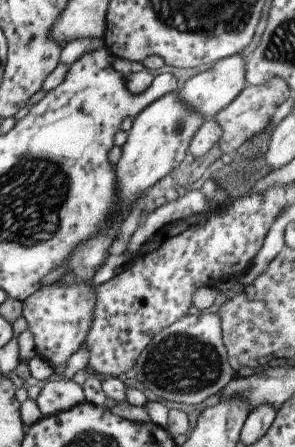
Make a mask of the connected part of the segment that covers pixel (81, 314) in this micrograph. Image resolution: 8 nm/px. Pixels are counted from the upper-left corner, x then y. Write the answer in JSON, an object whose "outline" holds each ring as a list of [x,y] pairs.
{"outline":[[[89,280],[41,286],[22,300],[22,316],[34,341],[34,355],[51,367],[65,363],[84,343],[96,304],[96,287]]]}

